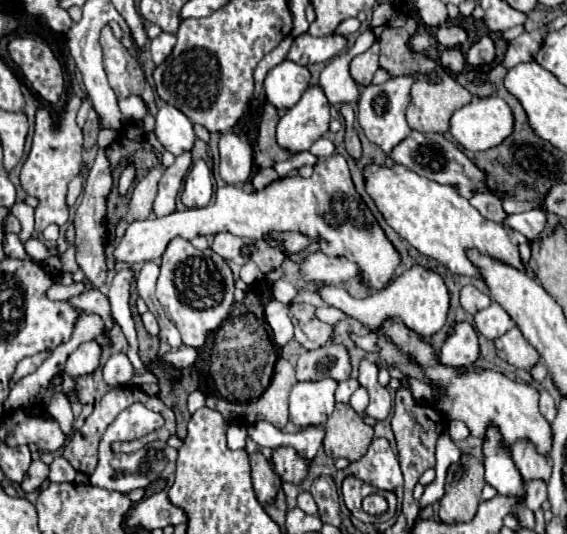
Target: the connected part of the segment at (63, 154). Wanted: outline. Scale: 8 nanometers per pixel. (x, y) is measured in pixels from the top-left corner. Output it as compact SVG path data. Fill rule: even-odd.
M68 98L60 116L52 116L50 110L38 110L36 114L36 130L32 150L20 170L20 186L26 194L38 198L36 206L36 232L42 232L50 224L66 224L68 222L68 206L66 206L66 190L74 176L80 172L82 162L82 130L76 126L76 112L80 108L80 98Z

